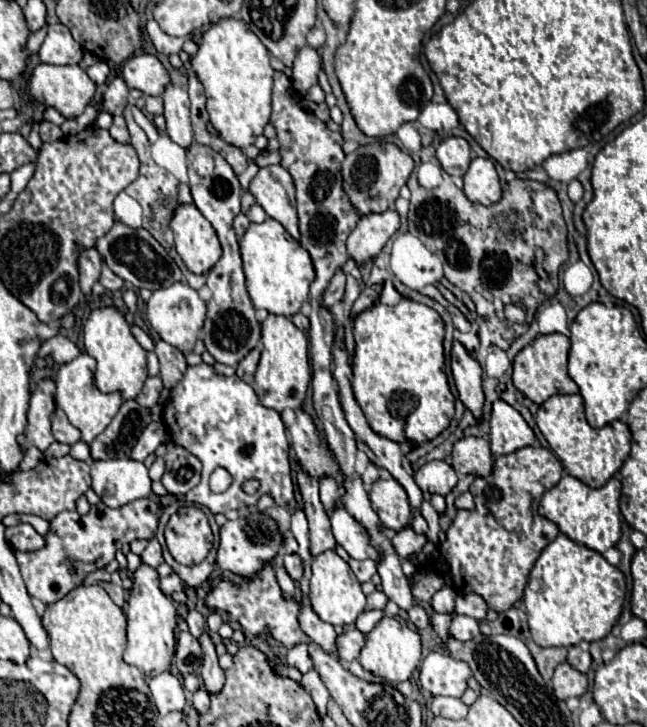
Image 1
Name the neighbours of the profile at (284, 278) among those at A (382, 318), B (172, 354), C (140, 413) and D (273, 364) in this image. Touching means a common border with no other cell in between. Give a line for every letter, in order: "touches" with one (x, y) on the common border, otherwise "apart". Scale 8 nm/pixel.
A: apart
B: apart
C: apart
D: touches (281, 314)

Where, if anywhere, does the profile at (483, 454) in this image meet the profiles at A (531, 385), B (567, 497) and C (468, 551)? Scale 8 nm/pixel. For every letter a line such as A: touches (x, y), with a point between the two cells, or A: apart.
A: apart
B: apart
C: touches (491, 471)

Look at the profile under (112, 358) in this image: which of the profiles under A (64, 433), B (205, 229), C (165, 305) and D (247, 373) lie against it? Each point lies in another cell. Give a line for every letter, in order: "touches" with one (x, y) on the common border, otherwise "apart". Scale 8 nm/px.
A: apart
B: apart
C: apart
D: apart

